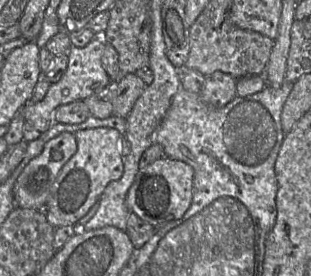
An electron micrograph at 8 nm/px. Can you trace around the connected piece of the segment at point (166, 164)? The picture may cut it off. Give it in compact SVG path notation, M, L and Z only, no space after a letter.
M164 156L139 169L127 192L126 205L143 221L159 229L169 222L181 219L189 209L193 198L193 178L194 170L190 165Z

